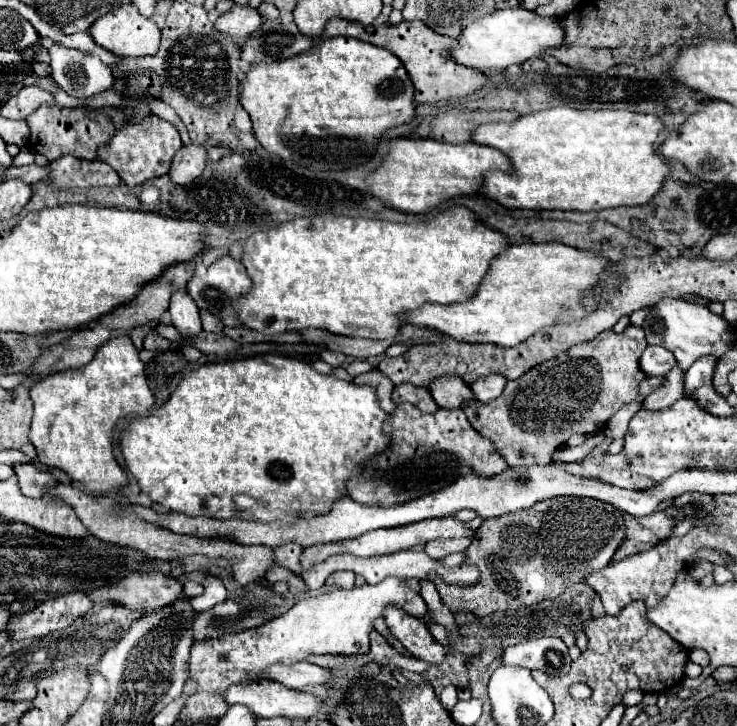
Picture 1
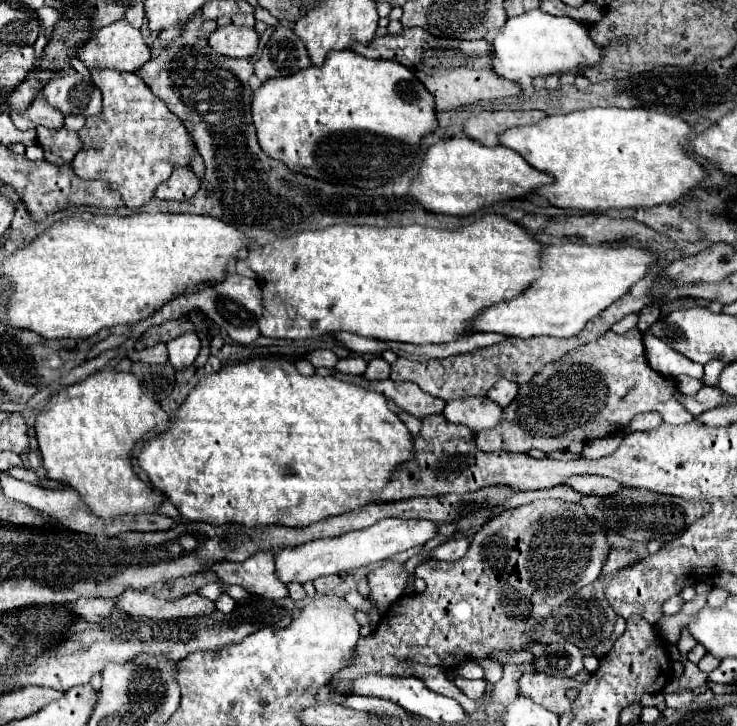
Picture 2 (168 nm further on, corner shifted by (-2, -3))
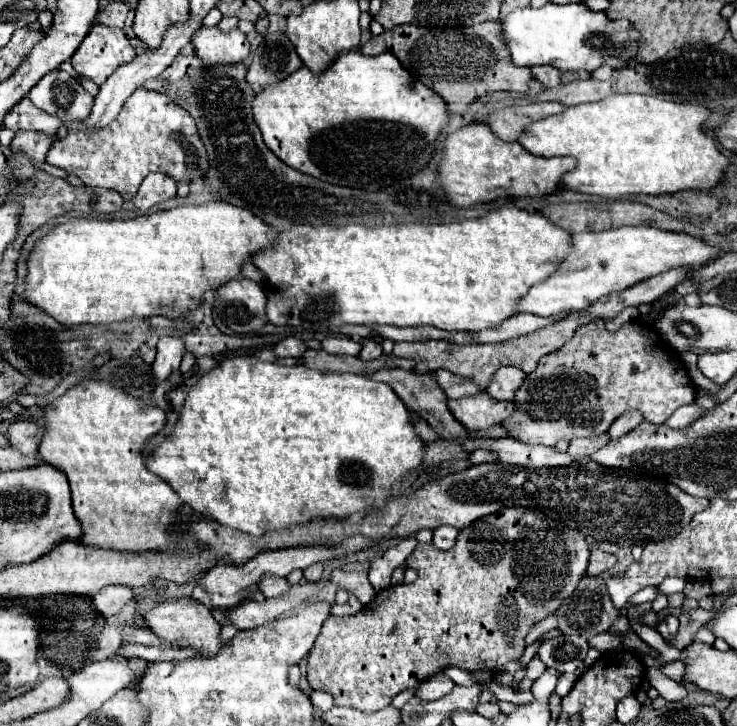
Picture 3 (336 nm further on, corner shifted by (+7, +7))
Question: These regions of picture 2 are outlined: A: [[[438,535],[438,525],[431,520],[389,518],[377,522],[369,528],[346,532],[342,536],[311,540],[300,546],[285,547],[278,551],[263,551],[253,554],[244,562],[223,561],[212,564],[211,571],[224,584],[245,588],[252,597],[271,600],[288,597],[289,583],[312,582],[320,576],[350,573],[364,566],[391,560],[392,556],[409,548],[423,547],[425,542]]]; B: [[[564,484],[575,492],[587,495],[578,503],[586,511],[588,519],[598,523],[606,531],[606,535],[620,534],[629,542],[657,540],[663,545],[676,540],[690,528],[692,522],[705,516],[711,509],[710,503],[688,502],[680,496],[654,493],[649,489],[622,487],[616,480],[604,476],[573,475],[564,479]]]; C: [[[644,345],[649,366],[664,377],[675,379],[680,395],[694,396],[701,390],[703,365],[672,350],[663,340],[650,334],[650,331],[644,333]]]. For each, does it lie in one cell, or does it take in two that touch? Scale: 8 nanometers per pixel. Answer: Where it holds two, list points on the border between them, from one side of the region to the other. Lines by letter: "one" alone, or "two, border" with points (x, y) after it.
A: two, border (275, 552), (273, 554), (274, 573), (286, 585)
B: two, border (622, 488), (606, 496), (587, 495)
C: two, border (675, 379), (681, 373), (684, 373), (693, 378), (695, 377), (699, 381)

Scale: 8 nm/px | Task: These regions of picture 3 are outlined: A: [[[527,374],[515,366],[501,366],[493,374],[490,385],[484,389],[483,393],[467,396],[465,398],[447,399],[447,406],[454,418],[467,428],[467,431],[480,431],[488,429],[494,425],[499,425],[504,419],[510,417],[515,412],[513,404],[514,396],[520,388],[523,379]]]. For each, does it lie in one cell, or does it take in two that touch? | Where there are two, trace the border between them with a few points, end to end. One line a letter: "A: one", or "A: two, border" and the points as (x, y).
A: two, border (484, 393), (495, 399), (512, 401)

